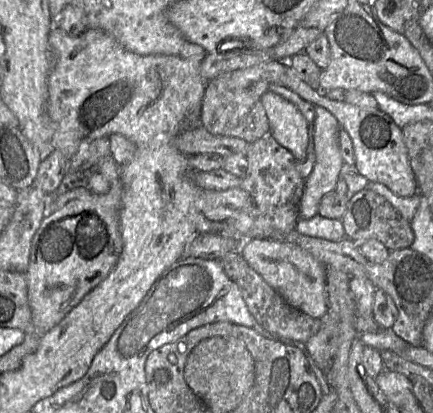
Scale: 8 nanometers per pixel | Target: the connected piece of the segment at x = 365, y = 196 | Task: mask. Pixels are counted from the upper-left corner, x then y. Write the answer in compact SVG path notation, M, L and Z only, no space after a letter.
M364 188L350 198L342 217L346 238L355 243L370 239L380 241L390 251L409 248L415 240L411 222L407 221L383 196Z

